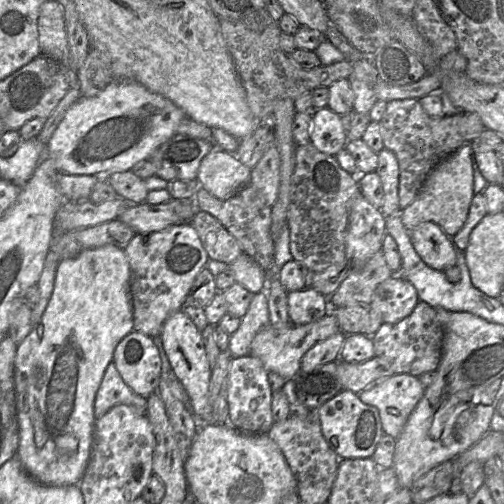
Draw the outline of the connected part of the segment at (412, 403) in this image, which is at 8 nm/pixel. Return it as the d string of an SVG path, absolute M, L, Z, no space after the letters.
M395 374L358 393L360 400L378 409L383 432L398 438L426 388L419 378Z

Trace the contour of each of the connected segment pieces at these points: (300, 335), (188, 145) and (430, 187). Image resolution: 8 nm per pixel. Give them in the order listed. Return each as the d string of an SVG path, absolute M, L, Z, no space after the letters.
M330 311L324 317L305 325L291 324L285 328L274 328L268 325L254 337L249 355L258 358L268 372L278 373L284 379L294 379L300 373L301 360L304 354L315 344L339 331L337 318Z
M175 134L149 157L155 175L166 180L196 180L202 159L214 148L212 142Z
M464 144L430 172L416 198L400 212L402 223L409 232L424 222L437 224L450 238L460 231L475 195L472 159L471 145Z

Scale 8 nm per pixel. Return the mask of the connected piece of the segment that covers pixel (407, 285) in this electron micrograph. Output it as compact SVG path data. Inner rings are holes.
M391 276L376 287L368 307L380 312L383 323L397 323L409 316L419 301L410 282Z

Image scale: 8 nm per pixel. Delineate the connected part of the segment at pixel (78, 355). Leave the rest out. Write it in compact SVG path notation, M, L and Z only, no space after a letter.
M105 245L99 248L84 250L74 258L63 259L58 262L53 291L41 317L41 321L36 325L33 325L30 333L17 345L14 360L14 390L19 428L17 458L31 478L44 485L78 485L86 470L93 443L93 433L96 421L94 413L96 393L100 387L106 368L113 360L116 346L133 330L133 308L129 286L129 263L123 249L114 245Z

